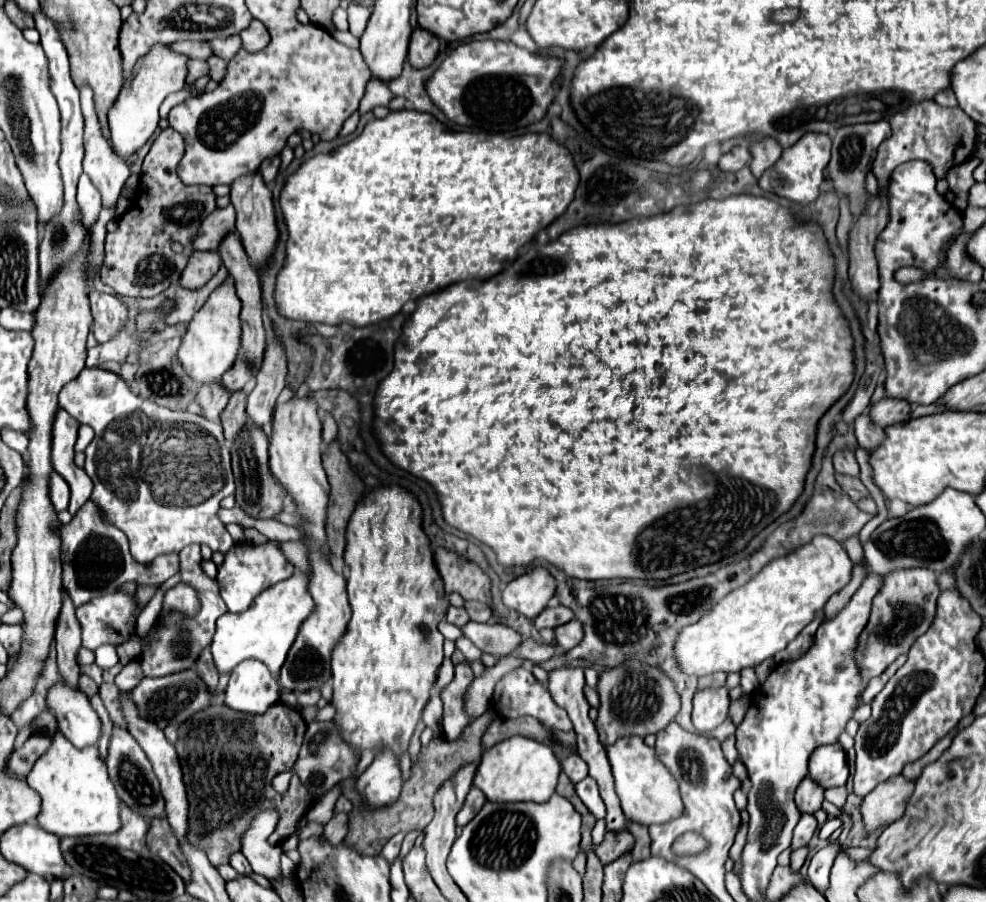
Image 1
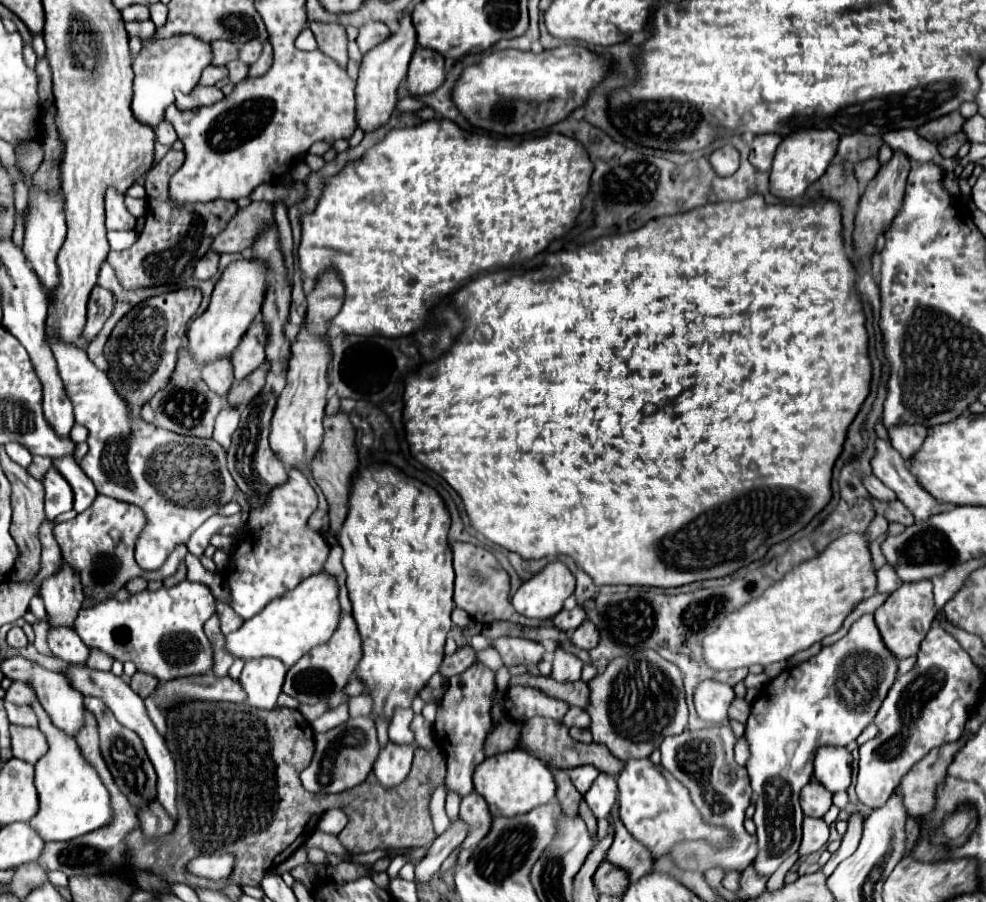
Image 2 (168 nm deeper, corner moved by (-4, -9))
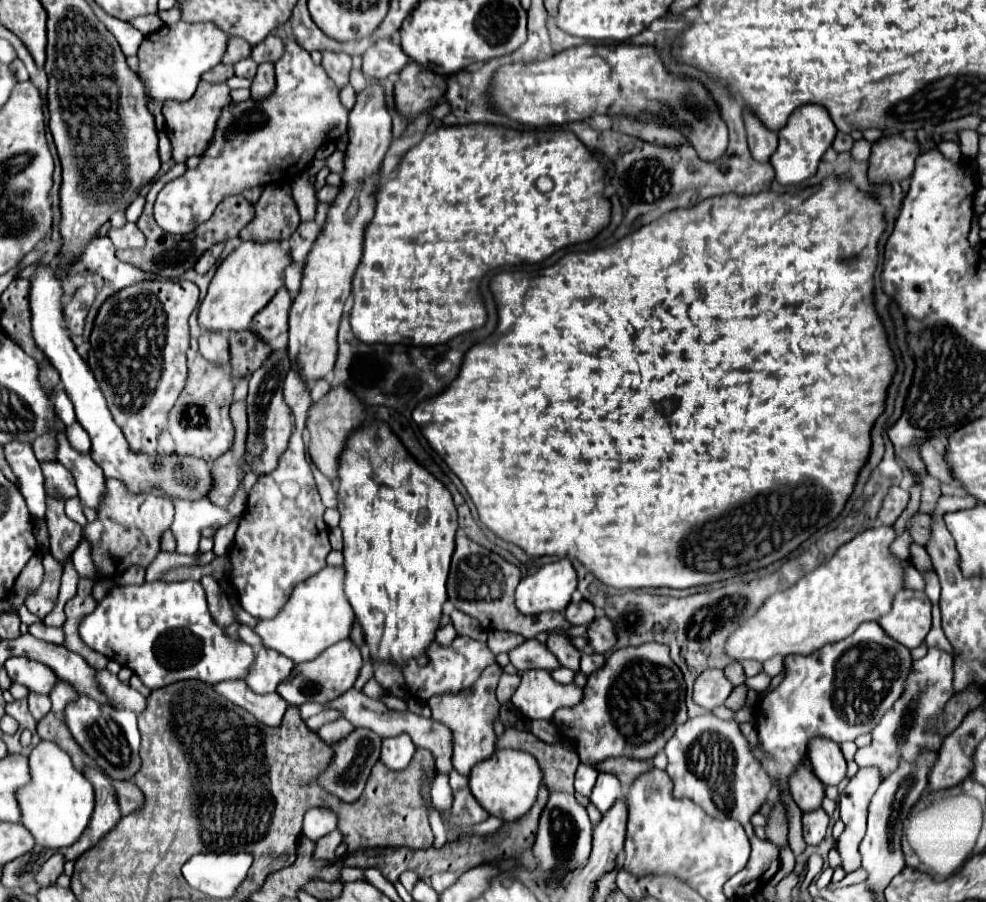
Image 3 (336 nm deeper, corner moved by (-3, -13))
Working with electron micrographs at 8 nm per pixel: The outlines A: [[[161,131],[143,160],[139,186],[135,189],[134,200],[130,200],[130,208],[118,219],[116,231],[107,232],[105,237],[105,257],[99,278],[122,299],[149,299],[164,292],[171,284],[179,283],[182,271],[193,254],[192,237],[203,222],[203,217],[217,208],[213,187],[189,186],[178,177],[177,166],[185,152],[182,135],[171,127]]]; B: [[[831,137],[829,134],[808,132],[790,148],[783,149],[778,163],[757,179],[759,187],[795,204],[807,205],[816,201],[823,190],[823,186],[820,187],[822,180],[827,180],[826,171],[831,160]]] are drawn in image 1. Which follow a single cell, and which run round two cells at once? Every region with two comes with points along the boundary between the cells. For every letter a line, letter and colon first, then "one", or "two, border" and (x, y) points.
A: one
B: one

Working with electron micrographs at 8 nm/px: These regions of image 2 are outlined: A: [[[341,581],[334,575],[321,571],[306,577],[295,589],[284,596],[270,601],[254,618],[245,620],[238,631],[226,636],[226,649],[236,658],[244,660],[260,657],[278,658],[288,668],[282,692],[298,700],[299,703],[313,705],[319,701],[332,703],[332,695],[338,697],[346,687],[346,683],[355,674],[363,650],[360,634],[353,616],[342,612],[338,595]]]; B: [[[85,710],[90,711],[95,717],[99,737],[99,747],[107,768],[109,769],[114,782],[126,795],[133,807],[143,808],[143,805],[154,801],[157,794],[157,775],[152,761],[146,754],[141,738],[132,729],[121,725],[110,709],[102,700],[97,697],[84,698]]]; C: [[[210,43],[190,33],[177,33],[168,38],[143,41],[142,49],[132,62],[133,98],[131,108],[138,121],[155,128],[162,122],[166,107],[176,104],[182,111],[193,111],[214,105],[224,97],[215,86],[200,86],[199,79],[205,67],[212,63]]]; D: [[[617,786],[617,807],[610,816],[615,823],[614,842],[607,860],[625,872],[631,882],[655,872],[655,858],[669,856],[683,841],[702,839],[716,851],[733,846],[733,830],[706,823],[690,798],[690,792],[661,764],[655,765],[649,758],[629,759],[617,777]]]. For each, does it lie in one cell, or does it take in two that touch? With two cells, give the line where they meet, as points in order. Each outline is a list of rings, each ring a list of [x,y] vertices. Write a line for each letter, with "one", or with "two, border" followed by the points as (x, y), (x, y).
A: two, border (342, 612), (337, 627), (327, 641), (324, 644), (314, 646), (288, 668)
B: one
C: two, border (198, 83), (190, 91), (178, 91), (174, 96), (175, 103)
D: two, border (617, 806), (619, 821), (636, 840), (646, 847), (654, 858)

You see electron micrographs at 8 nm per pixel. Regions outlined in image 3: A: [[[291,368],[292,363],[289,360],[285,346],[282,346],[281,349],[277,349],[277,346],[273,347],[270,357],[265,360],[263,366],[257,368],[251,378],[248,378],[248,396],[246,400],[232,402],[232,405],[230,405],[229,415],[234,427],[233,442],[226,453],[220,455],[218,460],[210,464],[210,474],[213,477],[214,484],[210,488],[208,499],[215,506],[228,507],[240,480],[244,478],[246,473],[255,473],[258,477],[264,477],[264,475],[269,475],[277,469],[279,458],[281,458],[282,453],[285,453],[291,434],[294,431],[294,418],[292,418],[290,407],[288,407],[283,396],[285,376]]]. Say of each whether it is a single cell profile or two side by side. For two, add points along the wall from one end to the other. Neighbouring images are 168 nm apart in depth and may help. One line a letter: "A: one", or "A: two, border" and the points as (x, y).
A: two, border (246, 400), (247, 425), (243, 460), (247, 464), (249, 471)

